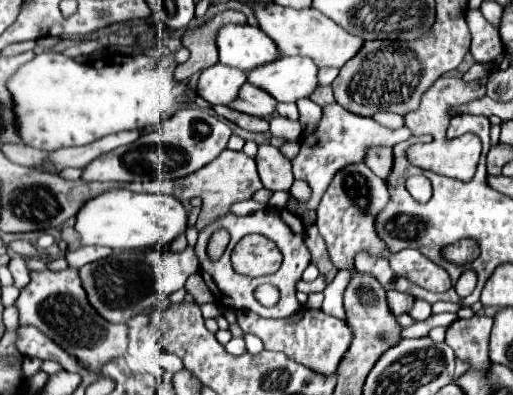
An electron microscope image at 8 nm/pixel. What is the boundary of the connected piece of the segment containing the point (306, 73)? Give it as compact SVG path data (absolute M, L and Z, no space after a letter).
M281 57L273 65L263 65L247 73L247 81L265 89L277 101L297 103L299 99L311 97L319 87L317 65L309 57Z

